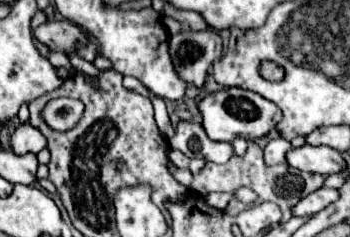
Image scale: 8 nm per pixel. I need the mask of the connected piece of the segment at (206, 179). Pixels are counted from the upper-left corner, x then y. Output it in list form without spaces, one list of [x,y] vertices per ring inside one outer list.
[[[251,141],[249,147],[247,147],[247,153],[243,157],[239,155],[233,155],[229,159],[229,163],[225,165],[217,165],[217,163],[207,163],[195,177],[193,177],[193,183],[191,183],[191,189],[195,193],[213,193],[213,191],[225,191],[225,193],[235,193],[239,187],[249,187],[257,193],[259,197],[259,203],[261,201],[273,201],[279,205],[281,213],[283,213],[283,219],[281,221],[287,221],[291,219],[291,207],[305,195],[309,195],[311,191],[319,189],[323,185],[323,175],[319,173],[305,173],[305,171],[299,171],[299,169],[293,169],[289,165],[265,165],[263,163],[263,149]]]

